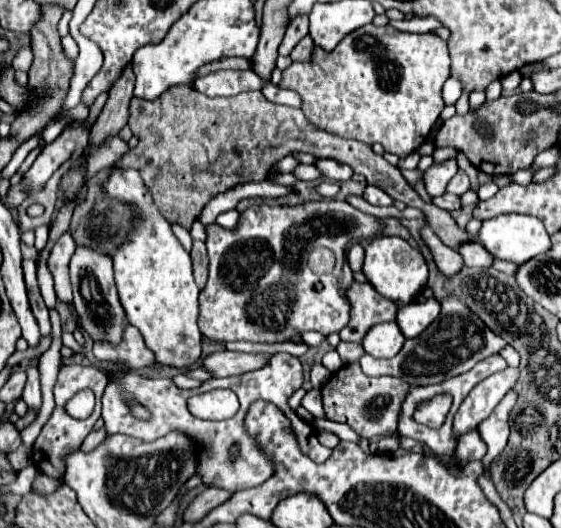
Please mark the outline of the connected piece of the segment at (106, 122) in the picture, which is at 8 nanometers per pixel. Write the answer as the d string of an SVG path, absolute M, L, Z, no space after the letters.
M133 61L127 63L121 77L115 81L115 85L109 89L109 99L97 117L97 123L91 129L91 143L99 145L107 135L117 135L121 127L127 125L127 111L129 101L133 97L135 89L135 73L133 73Z

